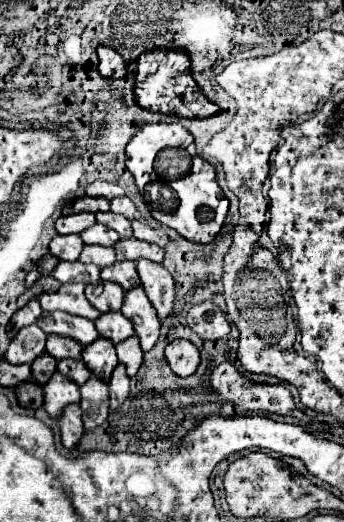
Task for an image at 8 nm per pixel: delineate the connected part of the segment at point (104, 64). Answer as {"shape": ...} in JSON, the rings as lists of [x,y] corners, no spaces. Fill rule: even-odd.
{"shape":[[[99,45],[97,55],[99,55],[99,73],[103,77],[119,79],[119,77],[127,75],[127,65],[125,65],[123,57],[119,53],[115,53],[115,49],[111,49],[107,45]]]}

